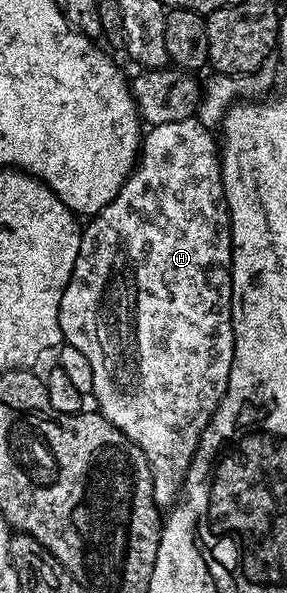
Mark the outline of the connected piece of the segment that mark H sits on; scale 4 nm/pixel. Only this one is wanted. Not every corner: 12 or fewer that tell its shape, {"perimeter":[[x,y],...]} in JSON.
{"perimeter":[[151,126],[60,300],[179,501],[234,359],[220,142]]}

